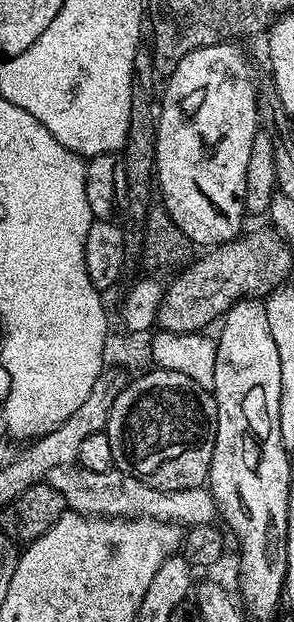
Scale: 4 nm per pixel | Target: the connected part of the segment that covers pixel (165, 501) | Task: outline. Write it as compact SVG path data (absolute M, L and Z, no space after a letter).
M72 464L53 468L45 479L65 500L67 510L97 518L151 518L154 522L174 522L184 527L212 524L217 518L217 507L210 489L194 486L184 490L154 490L141 480L112 468L109 472L89 472L84 466Z

